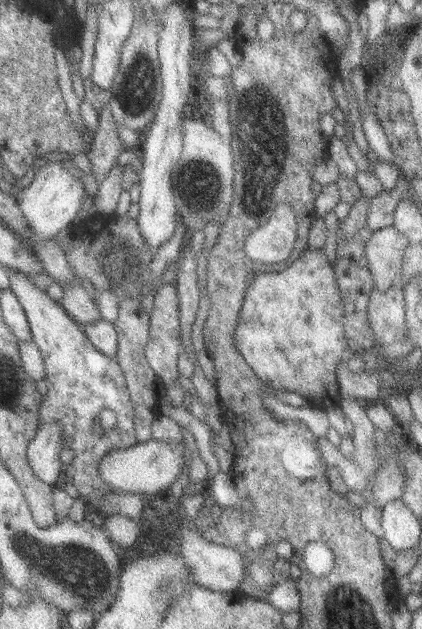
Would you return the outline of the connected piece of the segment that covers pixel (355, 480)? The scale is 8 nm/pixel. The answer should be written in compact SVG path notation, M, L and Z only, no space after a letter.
M341 399L339 402L339 409L342 414L347 417L353 425L352 446L353 455L350 458L344 458L337 447L333 447L326 438L315 438L317 449L320 451L321 457L324 459L325 466L334 466L340 472L340 478L346 485L348 490L356 490L359 492L364 488L370 489L371 478L378 470L377 456L375 456L375 447L373 432L375 428L373 424L367 419L366 413L362 408L362 402L357 399Z

